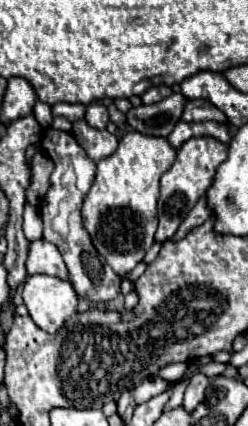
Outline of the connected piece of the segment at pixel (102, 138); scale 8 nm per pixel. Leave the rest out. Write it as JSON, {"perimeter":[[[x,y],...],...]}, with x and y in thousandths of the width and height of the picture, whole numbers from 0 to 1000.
{"perimeter":[[[339,282],[298,286],[290,315],[298,315],[306,333],[347,352],[347,362],[379,380],[395,380],[395,376],[460,362],[460,352],[476,347],[476,329],[468,329],[460,315],[444,315],[435,305],[379,305]]]}

